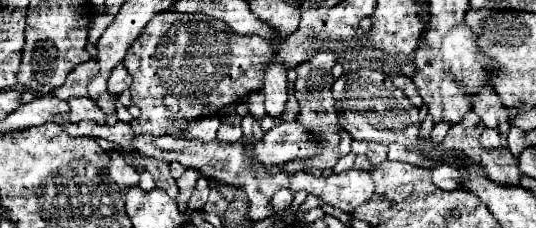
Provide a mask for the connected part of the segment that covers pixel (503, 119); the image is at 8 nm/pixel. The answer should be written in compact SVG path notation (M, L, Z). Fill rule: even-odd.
M490 88L490 92L478 92L478 96L470 96L470 100L474 100L472 112L476 112L482 118L486 128L498 128L502 132L500 146L506 148L506 134L510 130L508 108L500 104L500 98L494 92L494 88Z

